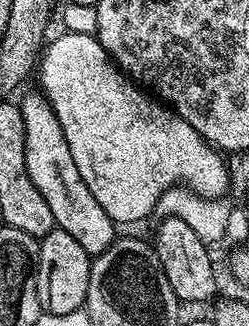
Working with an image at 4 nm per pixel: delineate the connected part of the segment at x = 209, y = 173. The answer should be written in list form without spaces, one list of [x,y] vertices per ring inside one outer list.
[[[66,31],[59,39],[53,39],[51,38],[45,44],[40,55],[40,66],[36,71],[36,79],[38,77],[42,82],[41,94],[45,95],[52,105],[52,109],[60,121],[60,129],[64,129],[64,141],[68,141],[68,149],[72,149],[72,161],[76,161],[76,169],[80,169],[80,177],[84,177],[84,185],[88,185],[88,189],[92,189],[92,197],[96,197],[96,201],[100,201],[100,209],[105,218],[115,219],[118,223],[138,223],[145,215],[147,217],[153,216],[156,201],[160,201],[163,193],[175,185],[185,185],[191,191],[198,192],[204,199],[225,196],[225,191],[230,187],[230,175],[226,172],[226,165],[222,161],[223,156],[211,147],[200,133],[196,133],[196,129],[192,129],[192,125],[188,125],[188,121],[184,121],[184,117],[180,117],[174,110],[161,102],[155,101],[139,84],[123,74],[118,64],[111,59],[110,54],[98,44],[95,36]]]

